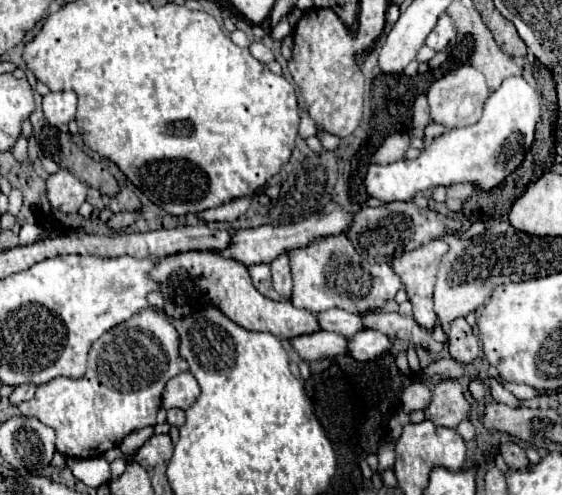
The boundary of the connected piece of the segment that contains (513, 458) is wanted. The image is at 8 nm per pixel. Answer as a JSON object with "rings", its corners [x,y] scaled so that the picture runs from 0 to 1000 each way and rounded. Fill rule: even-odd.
{"rings":[[[902,895],[902,899],[891,899],[891,915],[895,915],[895,927],[899,935],[916,947],[916,952],[927,952],[927,947],[941,947],[945,935],[938,927],[938,915],[916,899],[916,895]]]}

